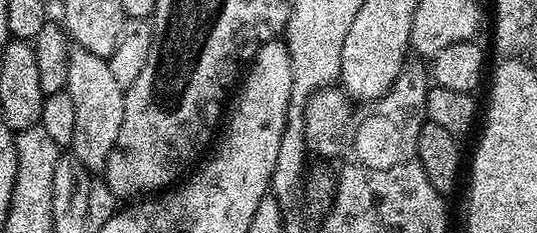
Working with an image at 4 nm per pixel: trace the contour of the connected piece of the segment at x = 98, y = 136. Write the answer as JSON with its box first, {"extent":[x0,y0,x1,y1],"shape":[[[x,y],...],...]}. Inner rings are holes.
{"extent":[66,46,126,173],"shape":[[[73,46],[70,50],[70,69],[66,72],[67,91],[74,101],[74,137],[71,154],[74,154],[93,173],[103,172],[110,157],[110,149],[114,149],[114,141],[118,141],[118,129],[122,129],[122,113],[124,112],[124,93],[126,88],[114,81],[114,73],[108,60],[90,53],[86,49]]]}

